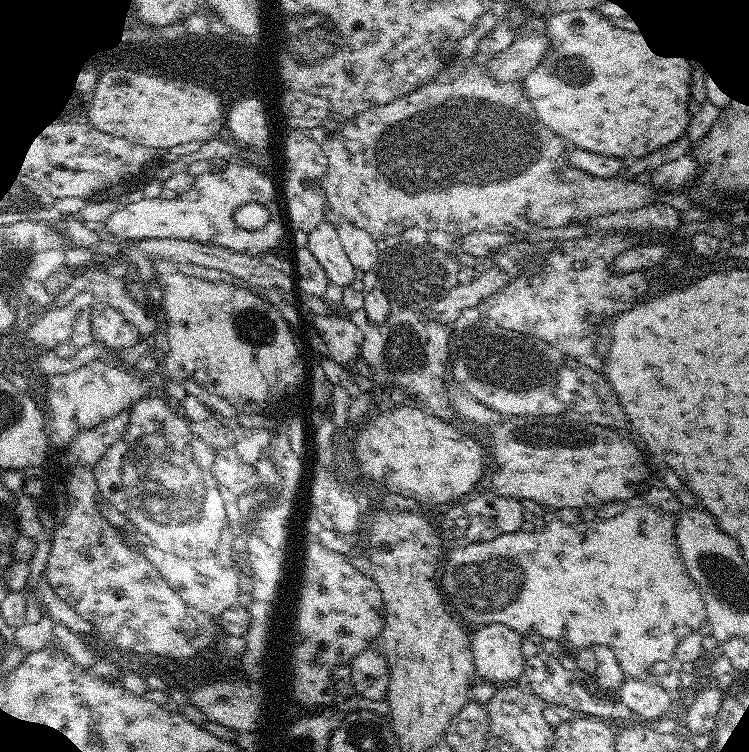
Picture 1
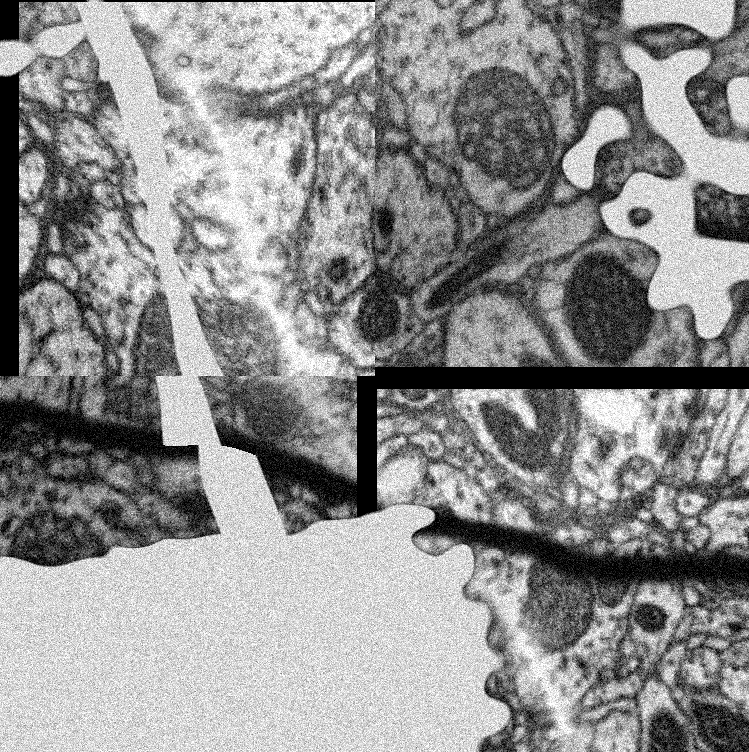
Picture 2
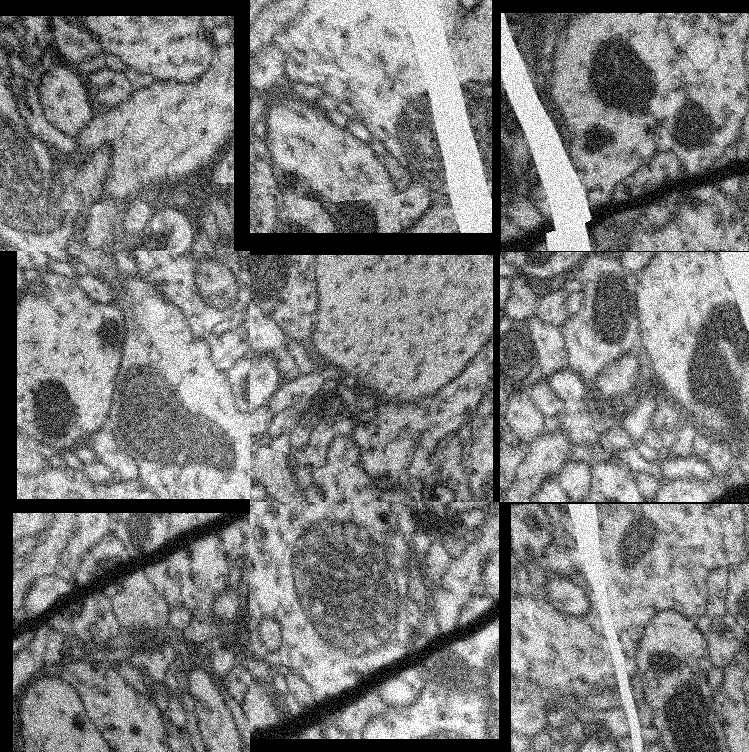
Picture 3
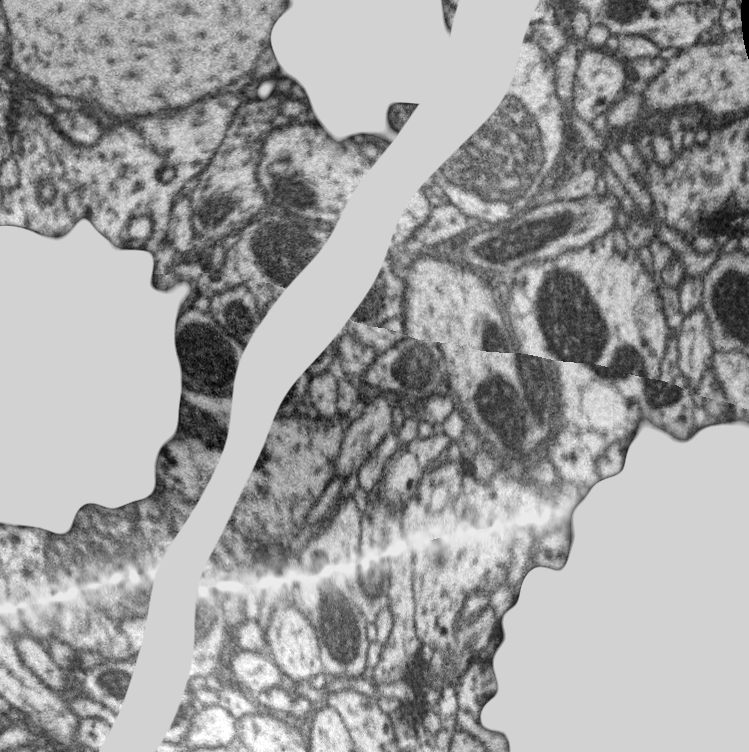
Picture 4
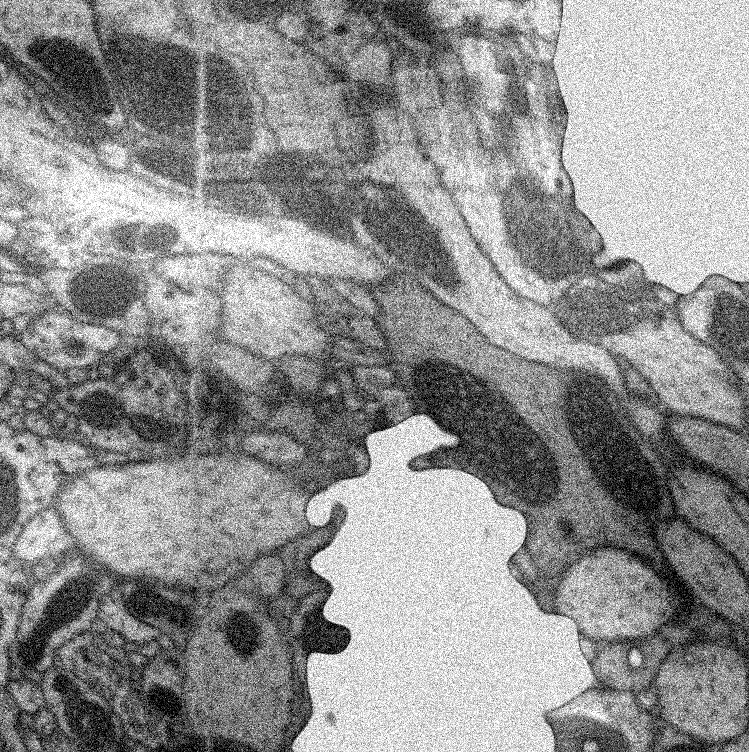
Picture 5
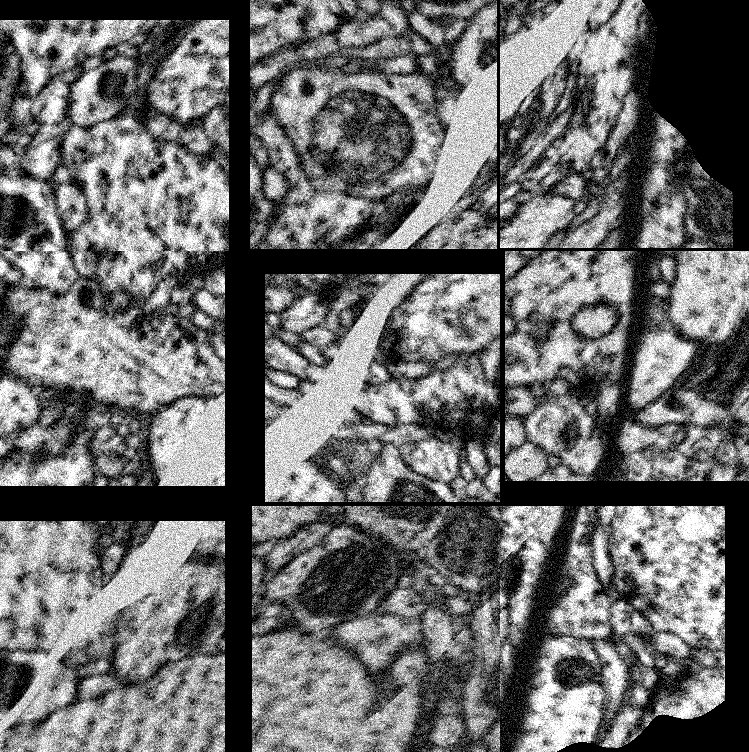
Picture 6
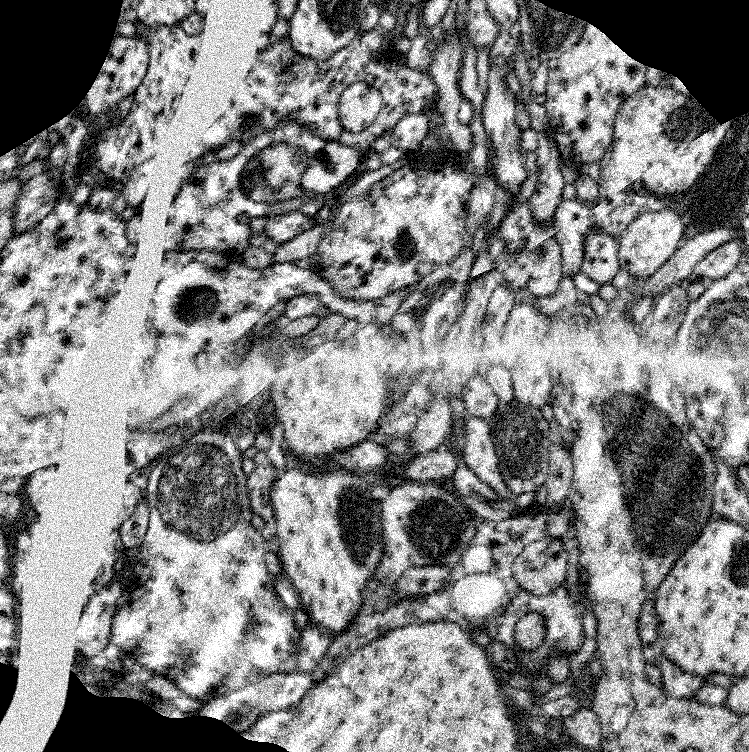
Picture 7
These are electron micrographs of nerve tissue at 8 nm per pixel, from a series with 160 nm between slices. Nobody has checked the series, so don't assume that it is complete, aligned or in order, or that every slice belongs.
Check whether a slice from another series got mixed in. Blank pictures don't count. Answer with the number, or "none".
5

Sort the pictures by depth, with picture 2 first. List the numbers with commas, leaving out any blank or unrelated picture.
2, 4, 3, 7, 1, 6

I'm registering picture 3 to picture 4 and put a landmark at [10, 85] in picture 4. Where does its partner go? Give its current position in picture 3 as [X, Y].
[319, 359]

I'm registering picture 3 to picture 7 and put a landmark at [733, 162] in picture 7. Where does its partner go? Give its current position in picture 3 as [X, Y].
[460, 714]

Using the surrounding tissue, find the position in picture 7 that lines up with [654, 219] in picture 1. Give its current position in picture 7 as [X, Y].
[592, 655]

